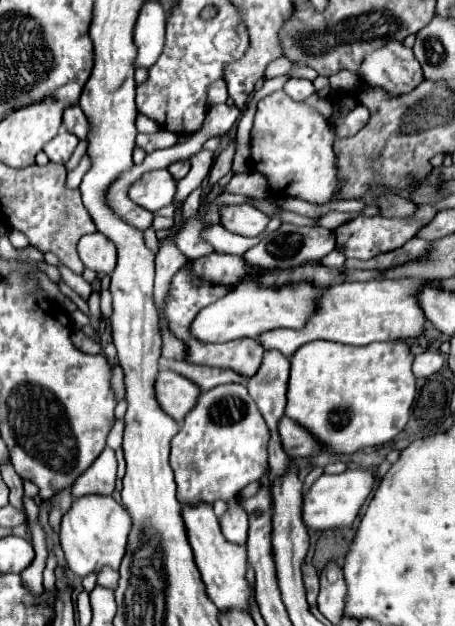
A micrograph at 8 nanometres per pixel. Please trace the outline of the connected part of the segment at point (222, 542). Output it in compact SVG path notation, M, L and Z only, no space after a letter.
M199 502L197 506L185 506L181 510L185 530L187 530L187 540L191 544L195 564L201 572L201 578L207 588L207 596L213 600L213 604L219 610L229 610L229 608L241 608L247 610L247 598L249 598L249 588L245 582L245 570L247 570L247 554L245 546L231 544L229 540L223 538L221 528L219 528L219 518L213 512L213 506L207 502Z

